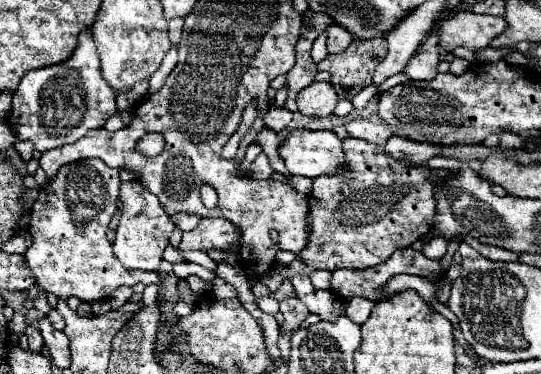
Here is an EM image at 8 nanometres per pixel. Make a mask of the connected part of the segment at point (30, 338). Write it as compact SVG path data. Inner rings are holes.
M29 324L25 334L27 334L27 342L29 342L29 352L31 354L39 354L43 350L43 338L41 338L39 330L33 324Z

